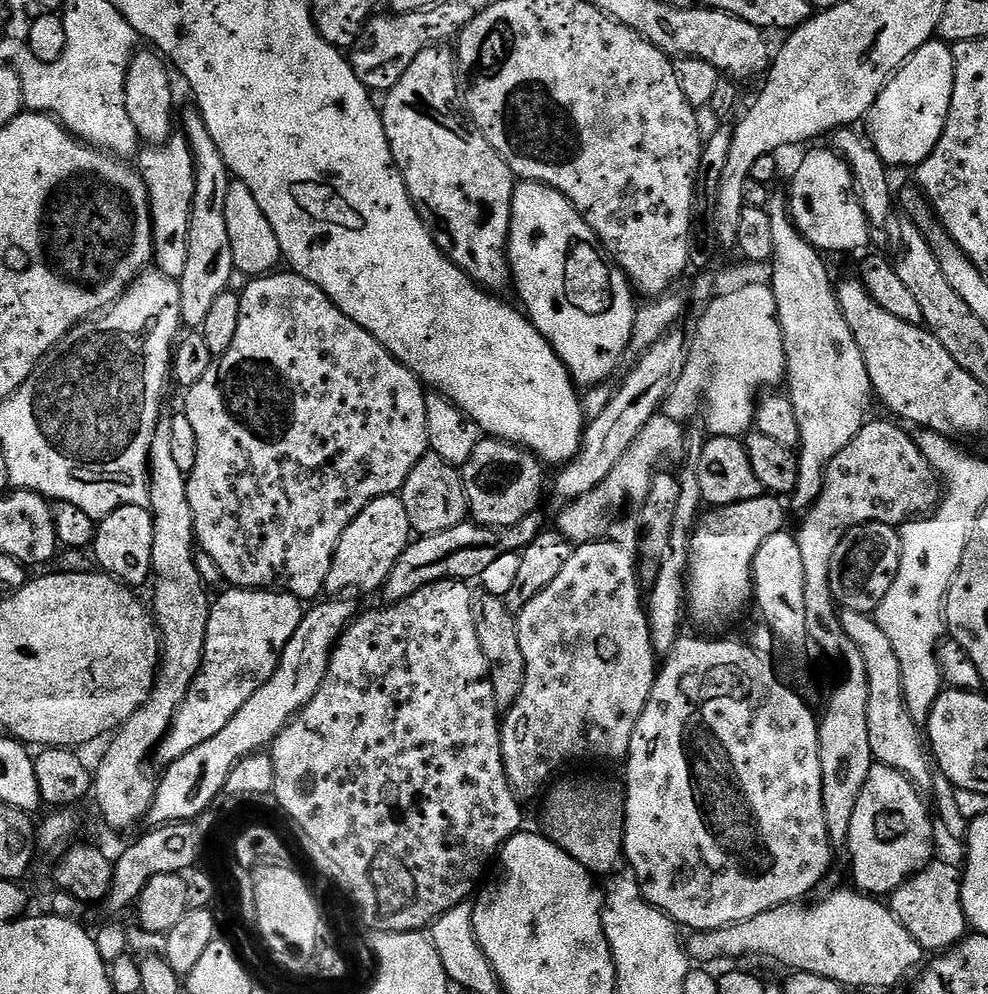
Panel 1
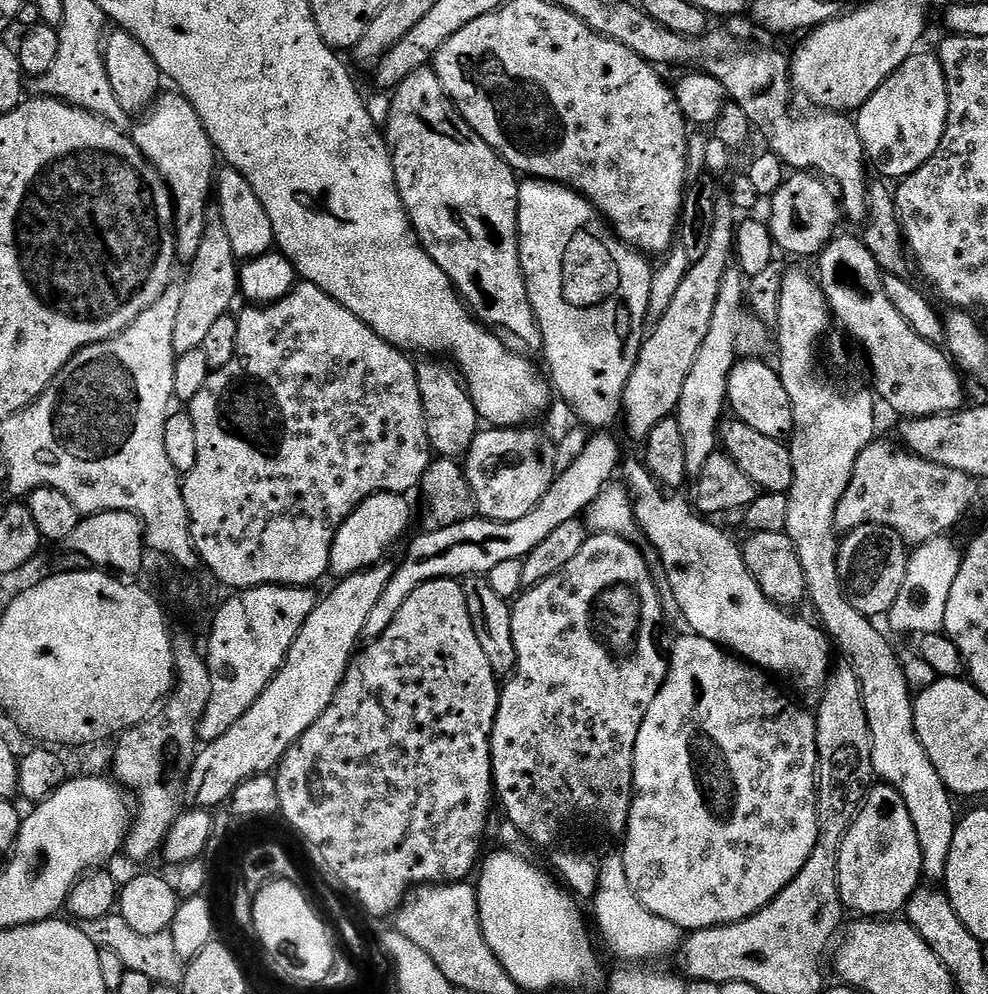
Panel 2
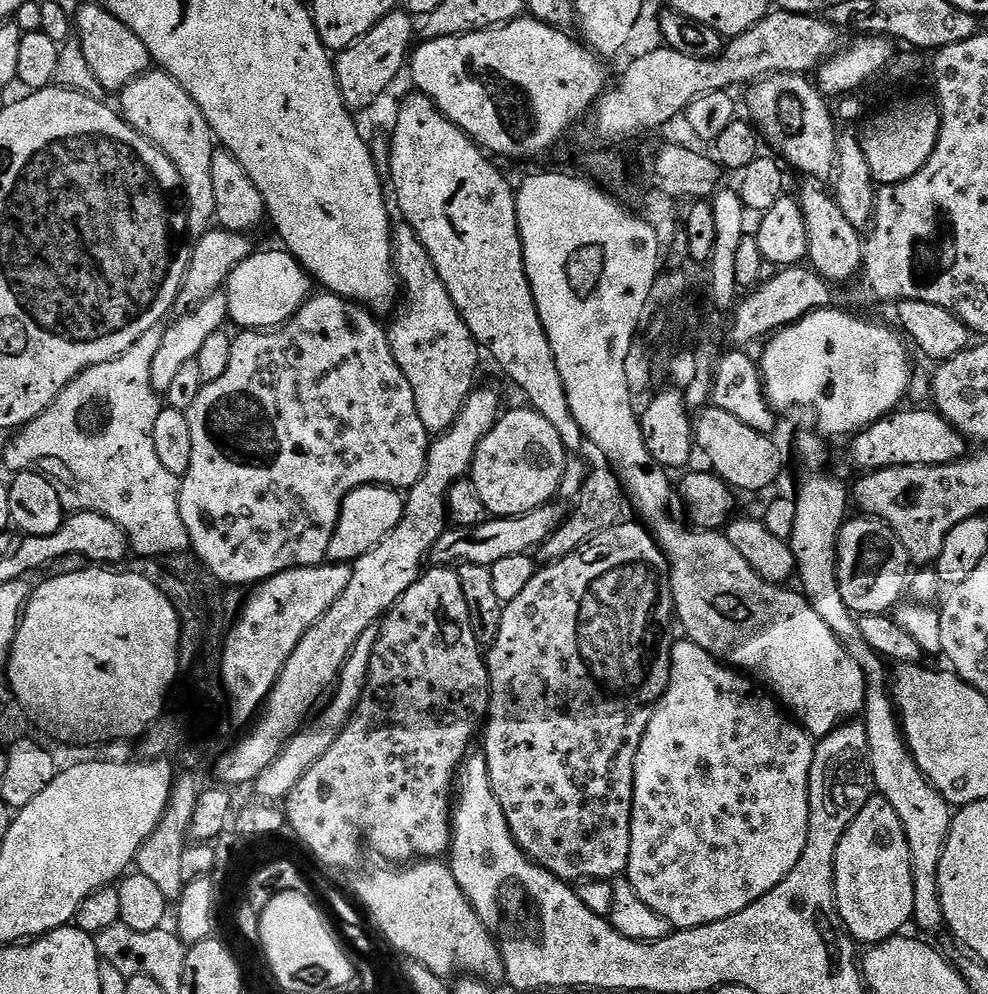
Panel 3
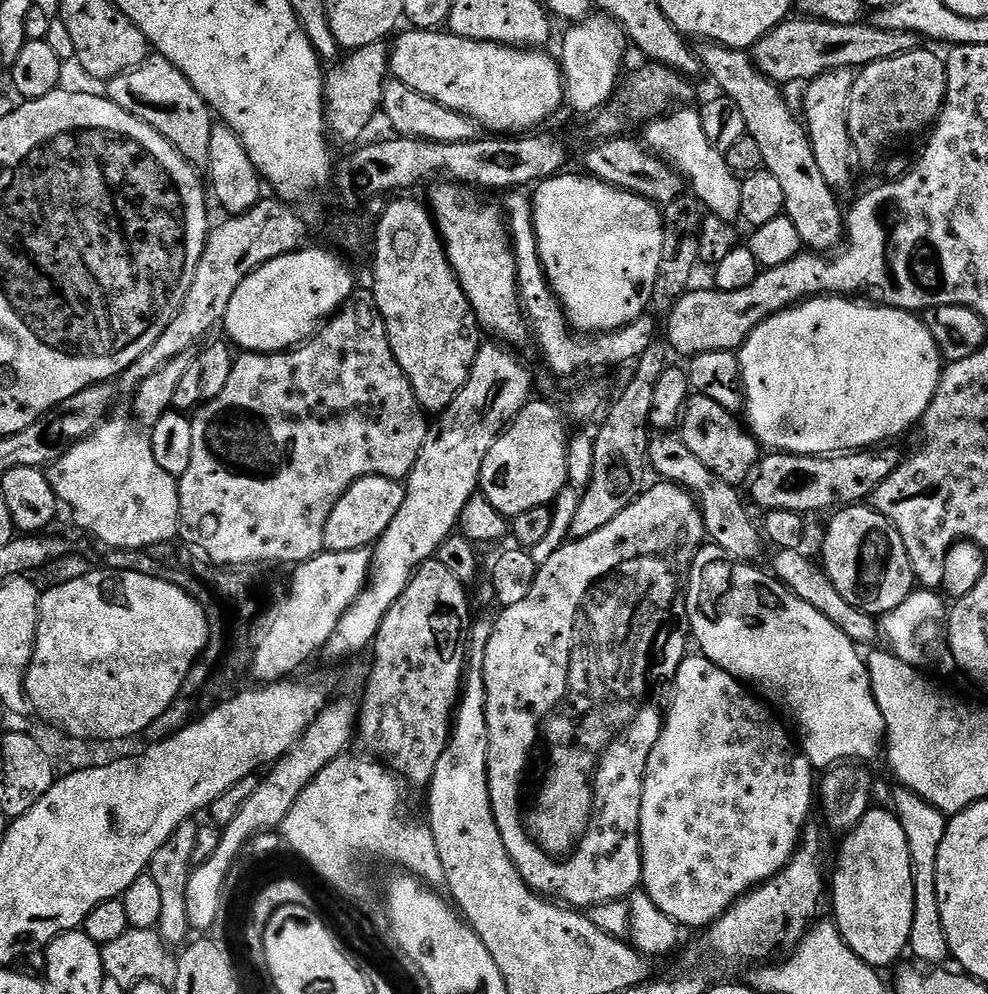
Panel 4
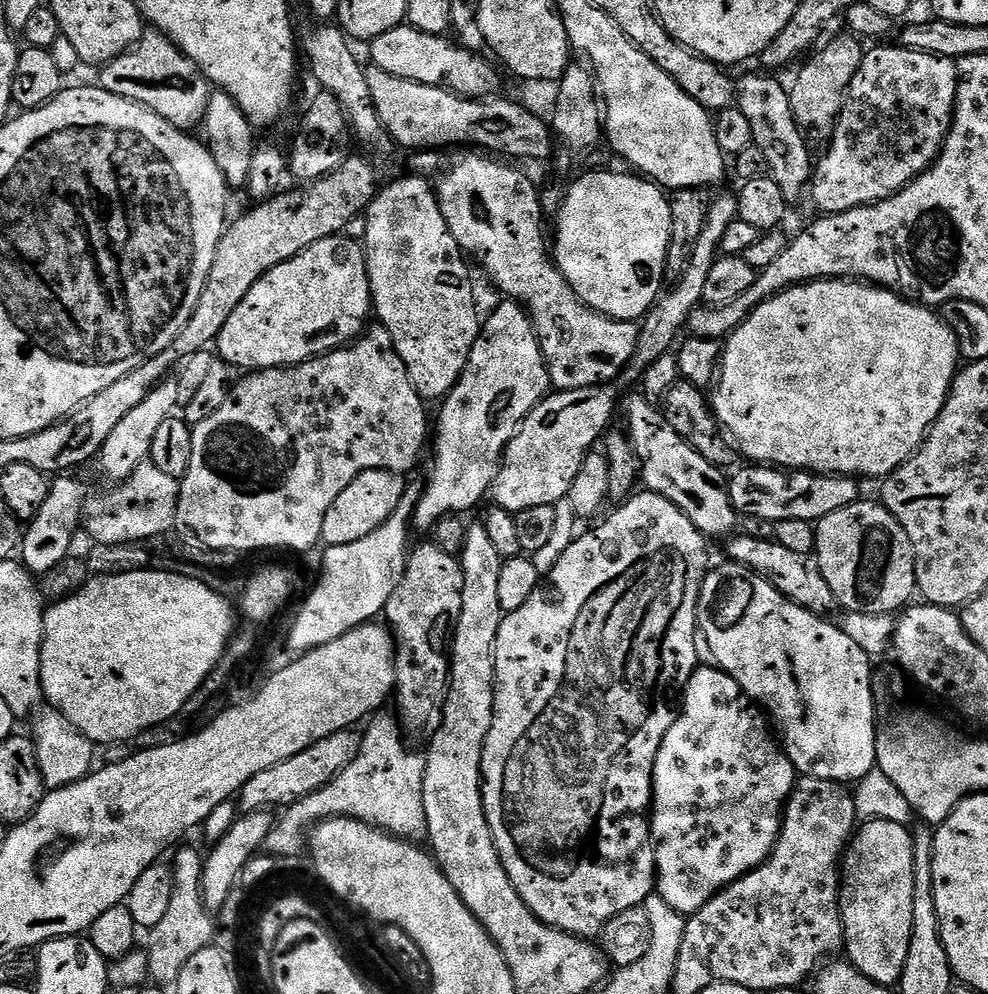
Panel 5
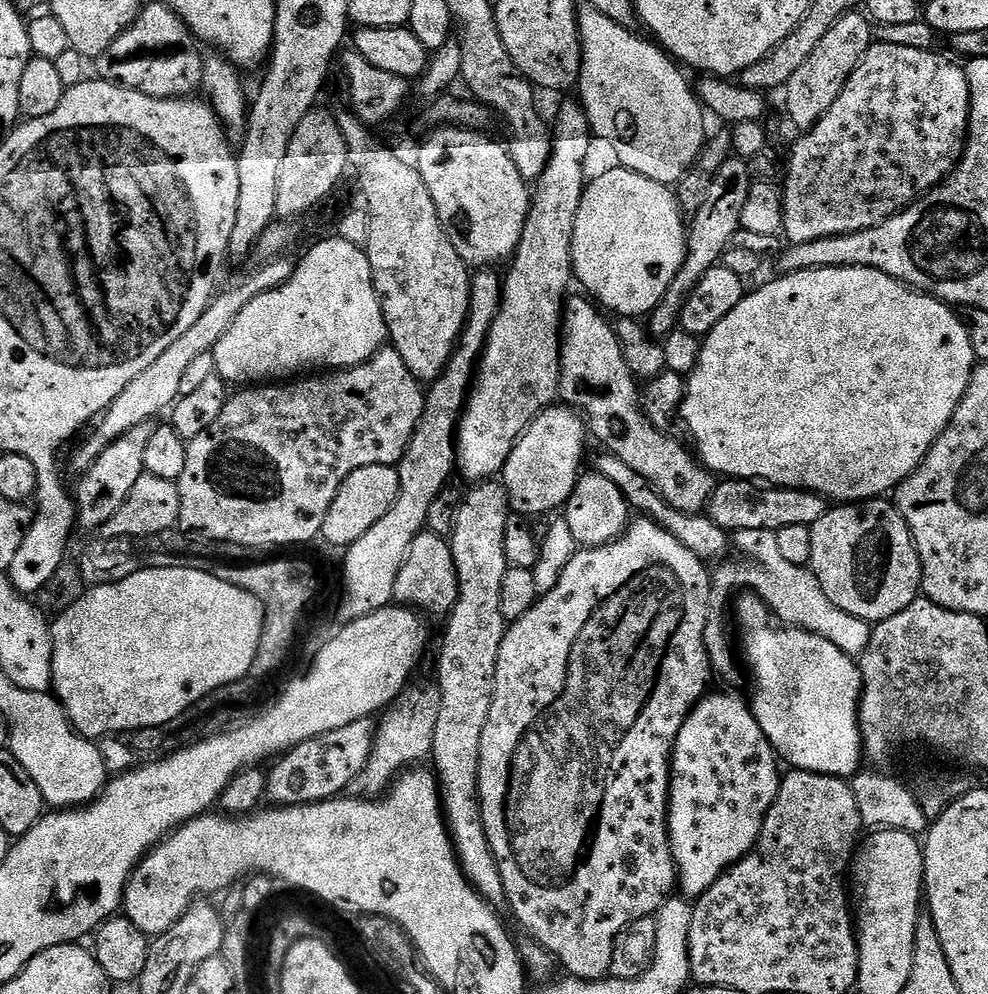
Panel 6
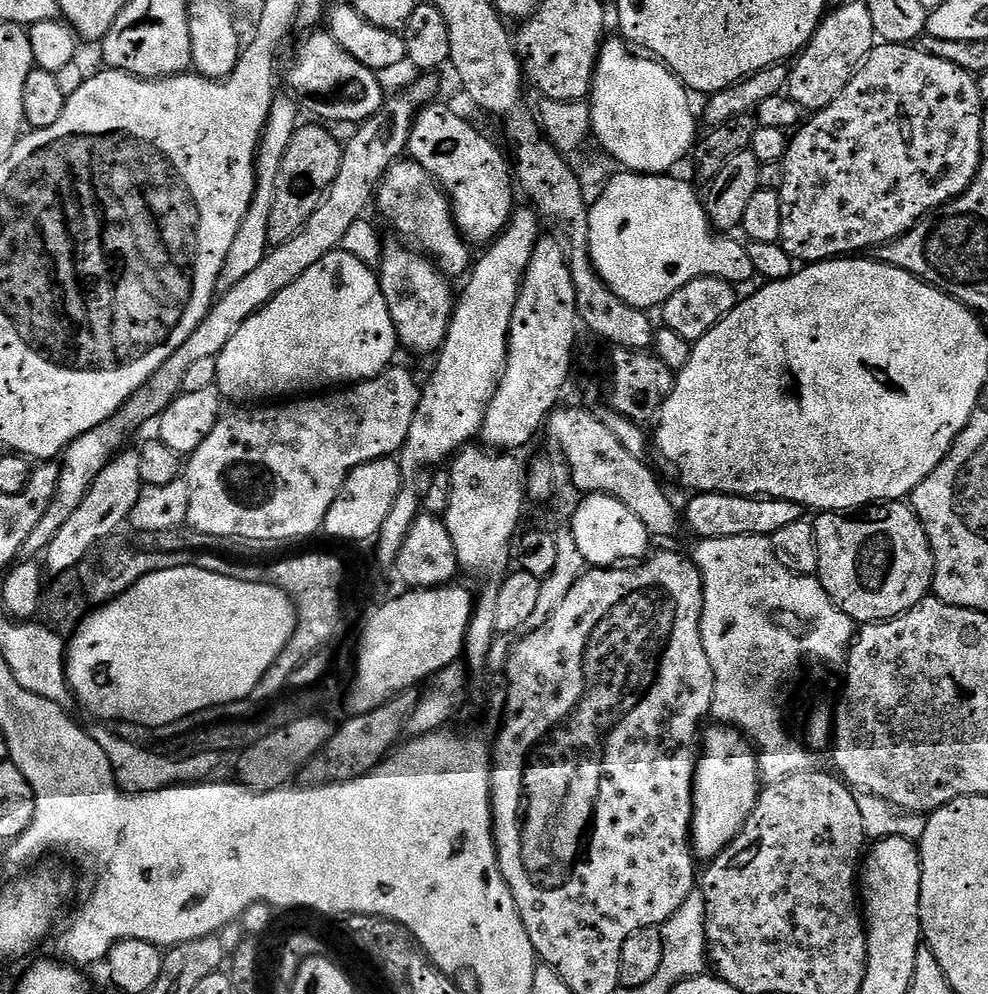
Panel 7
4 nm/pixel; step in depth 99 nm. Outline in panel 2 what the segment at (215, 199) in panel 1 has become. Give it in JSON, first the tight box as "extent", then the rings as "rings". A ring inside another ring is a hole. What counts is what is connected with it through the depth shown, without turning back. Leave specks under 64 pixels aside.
{"extent":[174,211,240,354],"rings":[[[219,211],[208,214],[208,225],[202,234],[198,254],[194,254],[192,263],[187,265],[188,277],[182,281],[182,302],[178,302],[178,318],[174,318],[174,350],[177,354],[203,348],[206,334],[218,318],[229,315],[232,299],[237,299],[240,291],[240,268],[226,235],[226,226],[222,226]]]}

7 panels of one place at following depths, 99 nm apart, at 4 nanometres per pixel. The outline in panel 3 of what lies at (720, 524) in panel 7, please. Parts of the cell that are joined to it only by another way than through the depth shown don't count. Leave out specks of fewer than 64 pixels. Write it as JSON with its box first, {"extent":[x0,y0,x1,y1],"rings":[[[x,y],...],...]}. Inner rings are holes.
{"extent":[851,406,966,474],"rings":[[[912,406],[909,412],[897,410],[851,437],[852,464],[860,474],[883,468],[927,468],[954,464],[965,455],[966,441],[939,411],[927,412],[924,406]]]}

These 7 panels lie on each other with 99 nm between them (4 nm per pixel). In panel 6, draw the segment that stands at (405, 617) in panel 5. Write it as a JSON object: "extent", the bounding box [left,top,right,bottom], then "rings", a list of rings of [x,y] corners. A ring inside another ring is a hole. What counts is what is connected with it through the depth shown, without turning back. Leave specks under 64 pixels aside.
{"extent":[394,532,459,617],"rings":[[[420,532],[410,546],[406,562],[398,574],[398,582],[394,582],[395,603],[407,606],[420,614],[429,612],[432,616],[443,617],[451,613],[459,593],[458,570],[454,566],[451,543],[433,532]]]}

